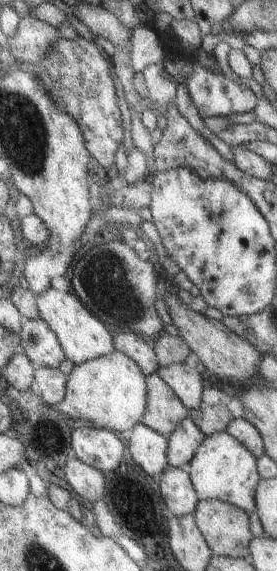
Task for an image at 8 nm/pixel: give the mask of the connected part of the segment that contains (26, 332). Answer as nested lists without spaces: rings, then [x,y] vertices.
[[[28,318],[21,326],[18,334],[27,357],[34,363],[35,367],[59,368],[61,361],[66,359],[64,351],[56,338],[56,333],[41,318]]]

